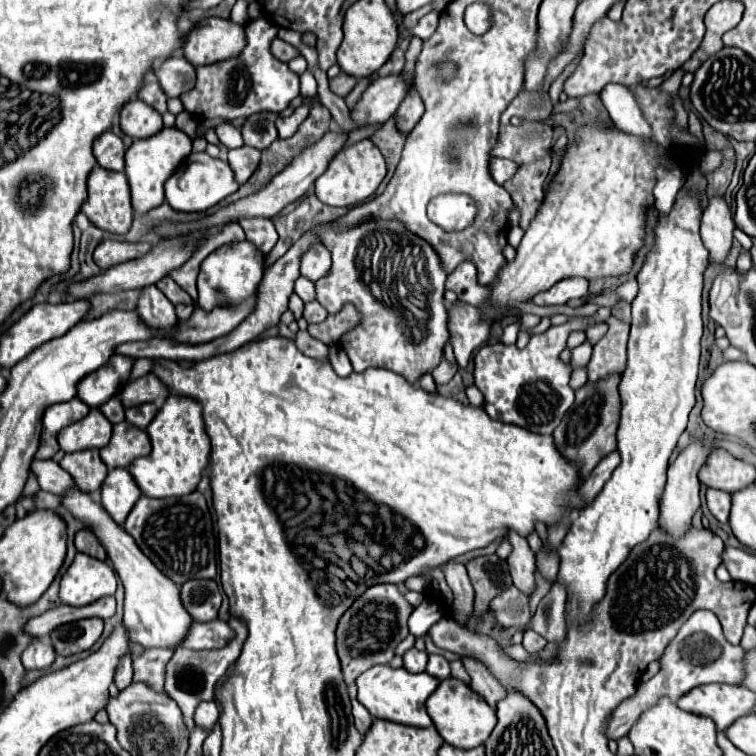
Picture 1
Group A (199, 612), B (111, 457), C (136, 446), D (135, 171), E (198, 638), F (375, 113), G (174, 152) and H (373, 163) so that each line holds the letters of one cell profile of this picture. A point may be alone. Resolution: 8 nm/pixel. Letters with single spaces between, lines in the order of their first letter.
A
B C
D G
E
F
H

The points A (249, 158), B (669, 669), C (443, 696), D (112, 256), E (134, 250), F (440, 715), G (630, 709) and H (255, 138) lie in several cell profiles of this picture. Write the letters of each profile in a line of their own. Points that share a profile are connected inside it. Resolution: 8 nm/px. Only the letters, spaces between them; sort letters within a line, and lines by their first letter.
A
B G
C F
D E
H

